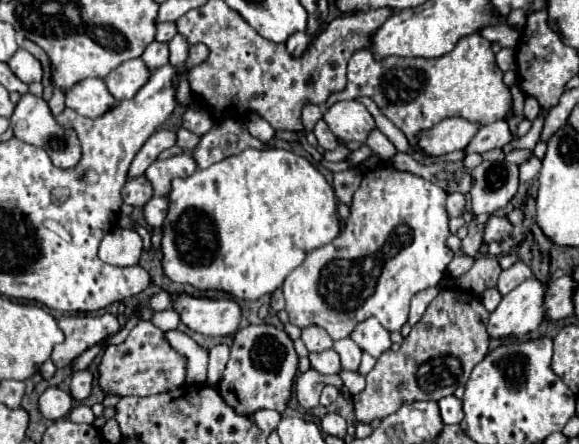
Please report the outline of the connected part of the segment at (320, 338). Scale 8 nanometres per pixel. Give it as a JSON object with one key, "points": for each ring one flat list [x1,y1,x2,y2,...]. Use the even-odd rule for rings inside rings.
{"points":[[310,325,310,327,302,329,302,341,306,343,308,351,316,351,316,353,330,349,332,343,334,343,330,339,330,335,322,327,316,327,316,325]]}

